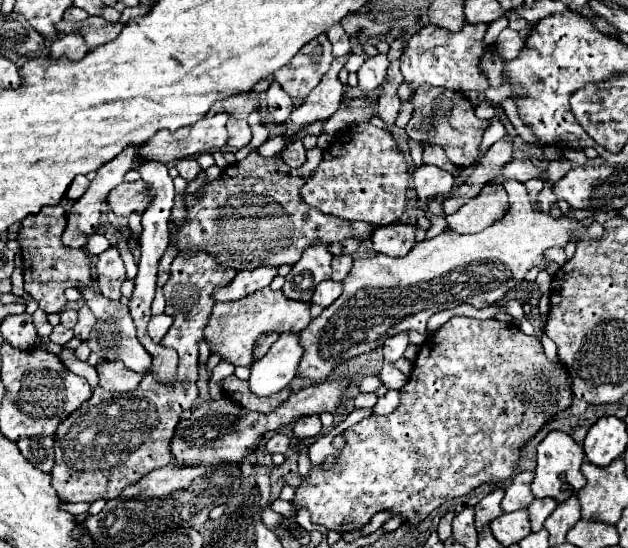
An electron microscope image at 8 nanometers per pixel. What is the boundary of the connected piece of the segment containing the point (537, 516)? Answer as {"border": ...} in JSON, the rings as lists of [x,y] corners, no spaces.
{"border":[[[536,498],[528,506],[528,514],[530,514],[530,522],[532,522],[532,532],[540,532],[544,528],[544,520],[552,514],[552,510],[556,506],[558,506],[558,502],[552,500],[552,498]]]}

